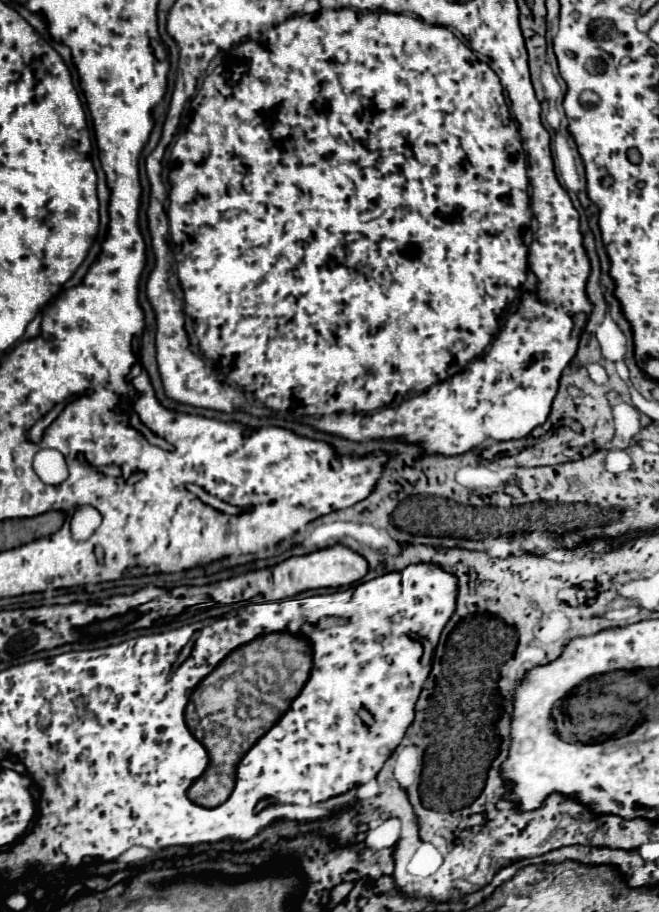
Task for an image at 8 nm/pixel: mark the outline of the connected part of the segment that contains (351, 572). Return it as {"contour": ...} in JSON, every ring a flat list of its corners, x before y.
{"contour":[[334,545,334,547,328,547,328,549,314,551,310,555,288,557,286,561,282,561,274,567,248,571,244,575,212,583,208,587,210,589,210,599,206,597,206,601,232,605,232,603,246,603,246,601,250,601,258,595,262,595,262,601,280,601,280,599,294,597,294,595,298,595,302,591,308,591,308,589,352,585,352,583,360,581,366,575,366,571,368,571,368,561,362,555,354,553,346,545]]}

